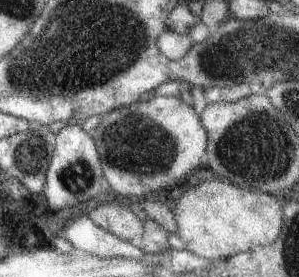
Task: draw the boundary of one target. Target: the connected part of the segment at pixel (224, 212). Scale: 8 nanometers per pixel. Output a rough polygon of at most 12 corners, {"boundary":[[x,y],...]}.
{"boundary":[[210,179],[173,215],[186,249],[224,261],[272,244],[278,197]]}

